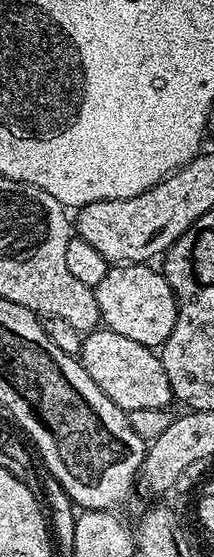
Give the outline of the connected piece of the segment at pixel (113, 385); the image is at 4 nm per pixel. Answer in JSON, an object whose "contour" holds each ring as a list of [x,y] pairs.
{"contour":[[[98,327],[84,336],[78,359],[86,374],[98,382],[98,390],[102,390],[102,394],[106,394],[106,398],[110,398],[110,402],[117,404],[123,412],[168,408],[173,403],[170,378],[166,378],[159,355],[153,349],[142,346],[142,342],[134,342],[134,338]]]}

